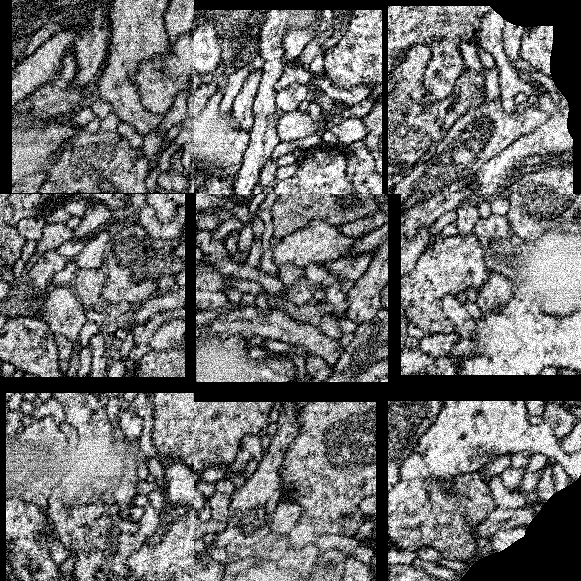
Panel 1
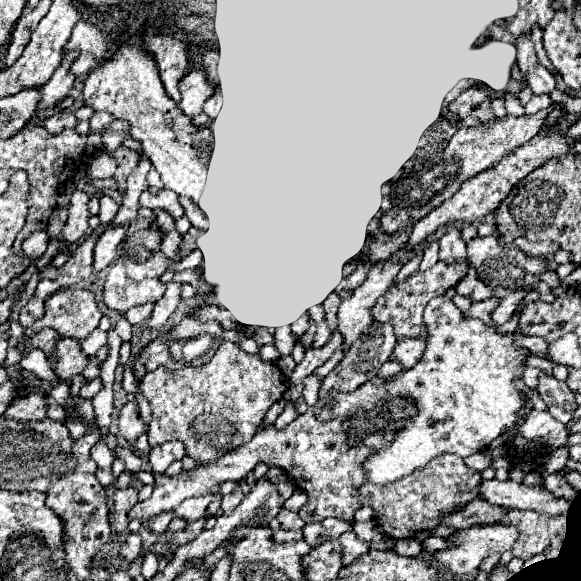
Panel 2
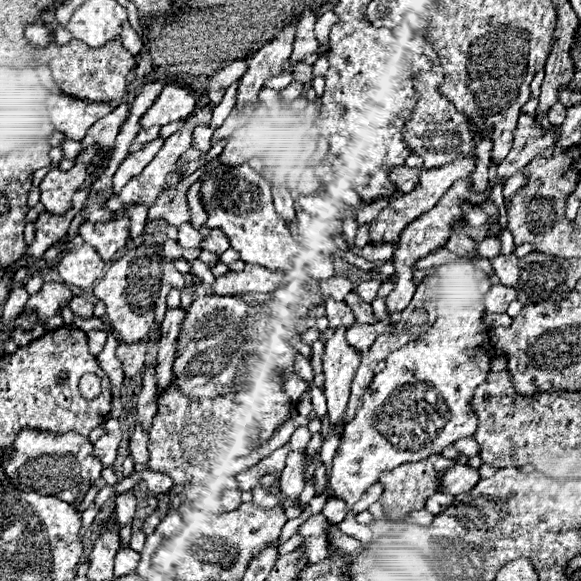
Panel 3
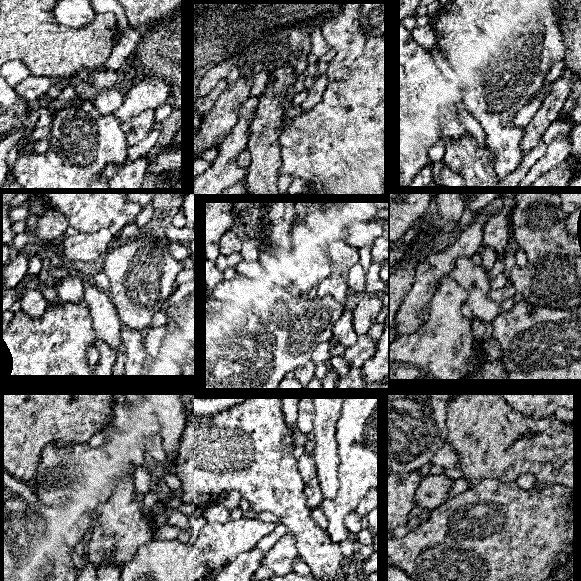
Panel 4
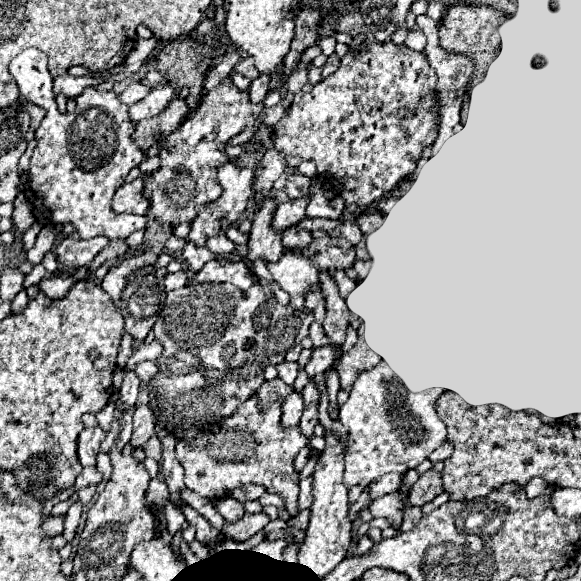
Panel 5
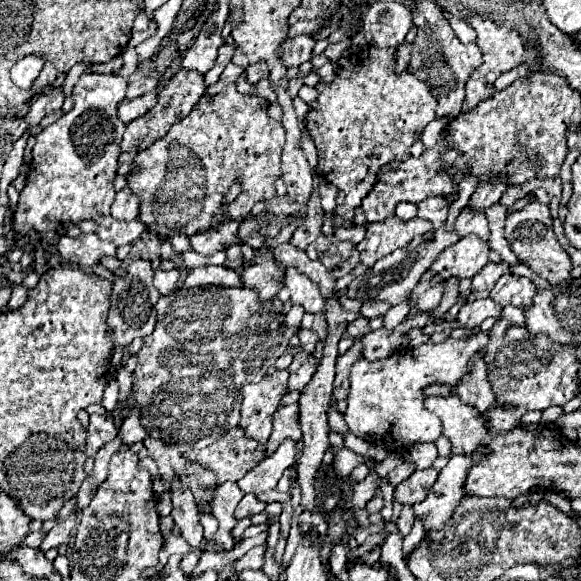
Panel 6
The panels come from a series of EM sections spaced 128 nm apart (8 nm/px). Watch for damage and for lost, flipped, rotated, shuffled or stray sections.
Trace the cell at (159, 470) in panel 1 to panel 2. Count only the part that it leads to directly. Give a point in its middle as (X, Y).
(323, 451)

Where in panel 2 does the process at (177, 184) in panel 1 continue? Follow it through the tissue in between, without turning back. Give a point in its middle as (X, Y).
(166, 200)

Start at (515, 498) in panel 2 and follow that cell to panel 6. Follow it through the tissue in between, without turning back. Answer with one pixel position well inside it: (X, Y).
(415, 489)

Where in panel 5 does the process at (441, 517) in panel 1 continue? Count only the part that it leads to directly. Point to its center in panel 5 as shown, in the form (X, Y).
(391, 506)

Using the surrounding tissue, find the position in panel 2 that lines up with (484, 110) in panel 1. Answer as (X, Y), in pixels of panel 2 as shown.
(493, 104)

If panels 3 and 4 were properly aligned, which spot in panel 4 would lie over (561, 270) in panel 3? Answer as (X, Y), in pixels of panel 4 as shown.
(563, 264)

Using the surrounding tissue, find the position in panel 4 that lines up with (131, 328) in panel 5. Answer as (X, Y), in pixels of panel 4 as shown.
(130, 321)

